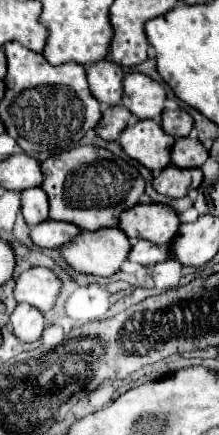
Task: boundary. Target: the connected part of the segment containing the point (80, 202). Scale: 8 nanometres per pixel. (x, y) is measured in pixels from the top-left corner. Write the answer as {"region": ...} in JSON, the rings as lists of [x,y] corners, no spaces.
{"region":[[[94,145],[74,147],[70,151],[62,151],[60,155],[54,155],[50,159],[42,161],[40,165],[42,165],[42,175],[44,175],[40,189],[44,189],[44,193],[48,193],[48,203],[50,203],[48,217],[54,221],[74,223],[76,227],[86,229],[86,231],[96,231],[102,227],[116,227],[120,213],[124,209],[134,207],[138,203],[138,199],[144,195],[144,179],[140,177],[138,169],[102,147],[94,147]]]}

